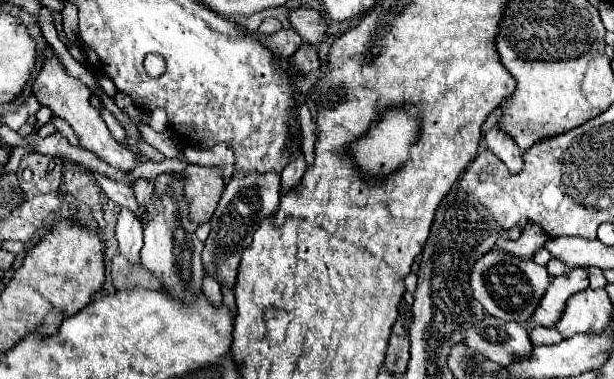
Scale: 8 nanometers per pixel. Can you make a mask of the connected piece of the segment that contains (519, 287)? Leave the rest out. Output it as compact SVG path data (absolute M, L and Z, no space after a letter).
M491 249L485 253L471 271L471 287L475 299L485 307L485 311L503 321L519 321L525 323L533 317L541 297L545 295L551 277L545 267L537 265L533 259L519 259L499 249Z

